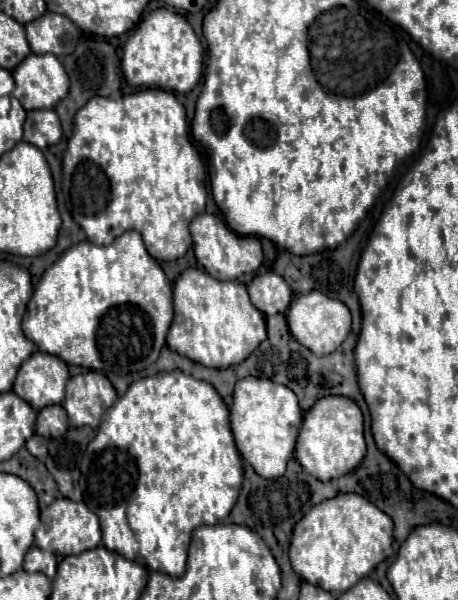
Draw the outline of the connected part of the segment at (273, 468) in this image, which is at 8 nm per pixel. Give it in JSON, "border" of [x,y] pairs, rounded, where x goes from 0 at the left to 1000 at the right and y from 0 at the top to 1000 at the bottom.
{"border":[[[585,630],[524,633],[502,677],[502,707],[524,760],[563,793],[598,800],[624,787],[624,773],[642,760],[651,717],[659,710],[659,683],[638,650],[624,650],[624,643],[607,643]]]}

